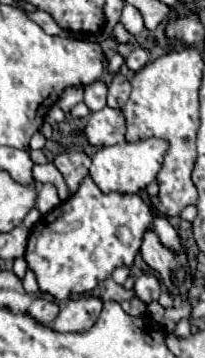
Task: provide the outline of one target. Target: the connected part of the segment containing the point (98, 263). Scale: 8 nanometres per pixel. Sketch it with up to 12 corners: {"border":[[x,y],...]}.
{"border":[[86,176],[24,258],[66,300],[130,268],[154,216]]}

